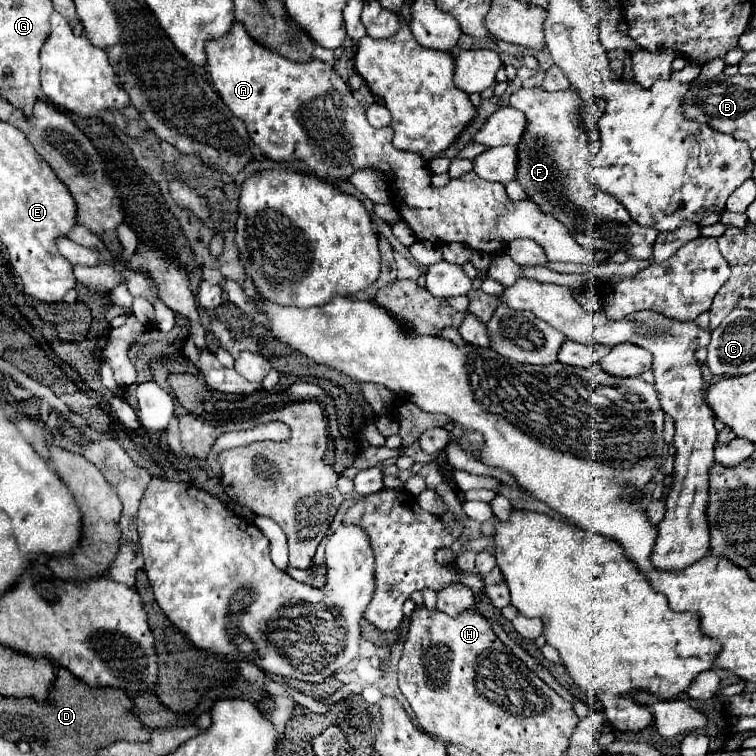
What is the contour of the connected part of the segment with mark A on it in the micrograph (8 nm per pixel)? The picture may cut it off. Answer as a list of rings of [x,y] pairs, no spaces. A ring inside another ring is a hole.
[[[237,20],[227,36],[209,40],[205,52],[207,70],[219,96],[229,110],[243,120],[249,138],[269,158],[305,160],[311,172],[323,178],[347,178],[365,166],[381,170],[393,180],[393,202],[403,220],[411,226],[415,238],[433,244],[461,242],[487,254],[503,252],[515,238],[531,238],[545,250],[549,262],[597,262],[595,250],[579,246],[563,224],[539,212],[531,200],[507,200],[505,188],[499,182],[487,182],[475,176],[475,172],[467,172],[461,178],[453,178],[443,188],[431,186],[427,162],[415,152],[393,148],[393,128],[373,128],[349,86],[323,60],[287,60],[279,56],[279,52],[251,40],[247,28]]]

